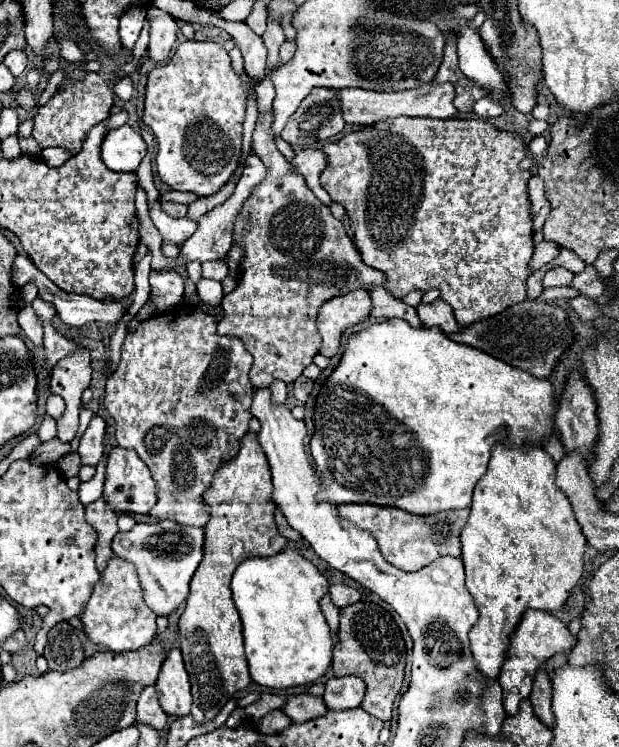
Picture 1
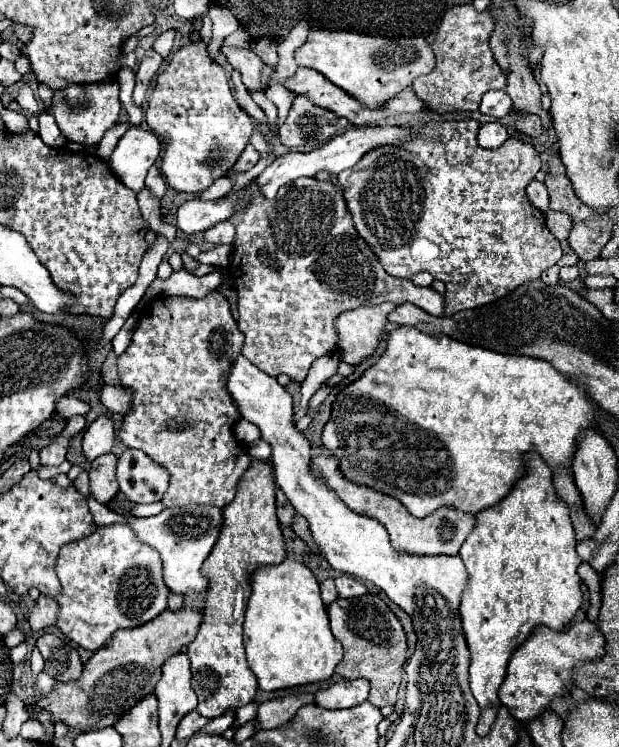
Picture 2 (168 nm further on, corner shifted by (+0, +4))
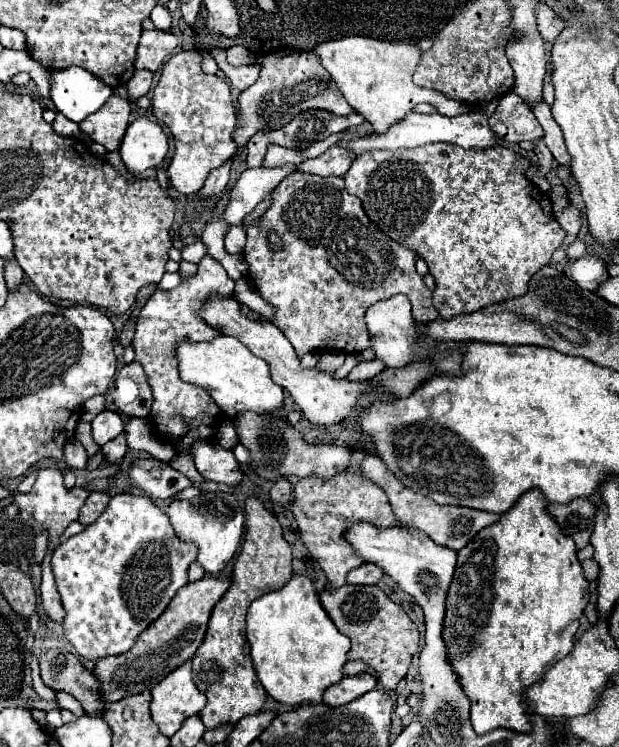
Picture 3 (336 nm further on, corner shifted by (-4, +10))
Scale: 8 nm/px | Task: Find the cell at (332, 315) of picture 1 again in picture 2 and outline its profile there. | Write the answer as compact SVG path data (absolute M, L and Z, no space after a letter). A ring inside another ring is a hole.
M385 302L383 306L361 306L355 310L345 310L335 318L335 328L339 334L337 354L347 364L359 364L377 348L377 338L381 336L387 314L395 304Z

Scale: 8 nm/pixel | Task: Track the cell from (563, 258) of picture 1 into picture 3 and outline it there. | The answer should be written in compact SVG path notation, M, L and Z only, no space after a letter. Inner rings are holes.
M571 204L571 206L569 206L569 210L565 210L563 214L559 214L559 216L557 216L557 222L561 224L561 228L566 232L563 244L571 244L571 242L578 237L579 228L581 228L579 208L575 208L575 206Z

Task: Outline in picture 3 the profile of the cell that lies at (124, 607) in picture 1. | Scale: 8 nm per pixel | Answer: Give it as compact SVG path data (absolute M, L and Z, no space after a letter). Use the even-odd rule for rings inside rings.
M113 496L93 524L85 526L83 532L71 536L53 552L51 566L55 584L67 612L63 622L65 638L75 646L79 656L91 662L105 656L125 654L137 642L139 634L165 612L177 590L187 584L187 570L195 558L197 546L175 534L169 516L149 496Z

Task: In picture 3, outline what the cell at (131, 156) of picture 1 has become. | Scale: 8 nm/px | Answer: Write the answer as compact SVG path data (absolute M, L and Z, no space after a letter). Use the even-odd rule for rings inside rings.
M137 118L129 124L119 154L129 170L145 172L157 168L167 156L169 142L163 128L149 118Z

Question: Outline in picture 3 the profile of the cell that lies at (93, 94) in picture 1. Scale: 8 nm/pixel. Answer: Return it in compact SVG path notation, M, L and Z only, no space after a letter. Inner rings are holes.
M113 92L105 102L105 106L101 106L101 110L85 118L85 122L81 122L79 126L93 142L105 146L107 152L115 152L119 150L119 144L125 136L129 124L129 112L131 106L127 98Z

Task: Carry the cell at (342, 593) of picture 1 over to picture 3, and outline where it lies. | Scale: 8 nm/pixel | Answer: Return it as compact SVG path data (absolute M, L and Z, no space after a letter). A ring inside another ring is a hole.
M363 564L349 572L349 584L377 584L383 578L383 570L377 564Z

